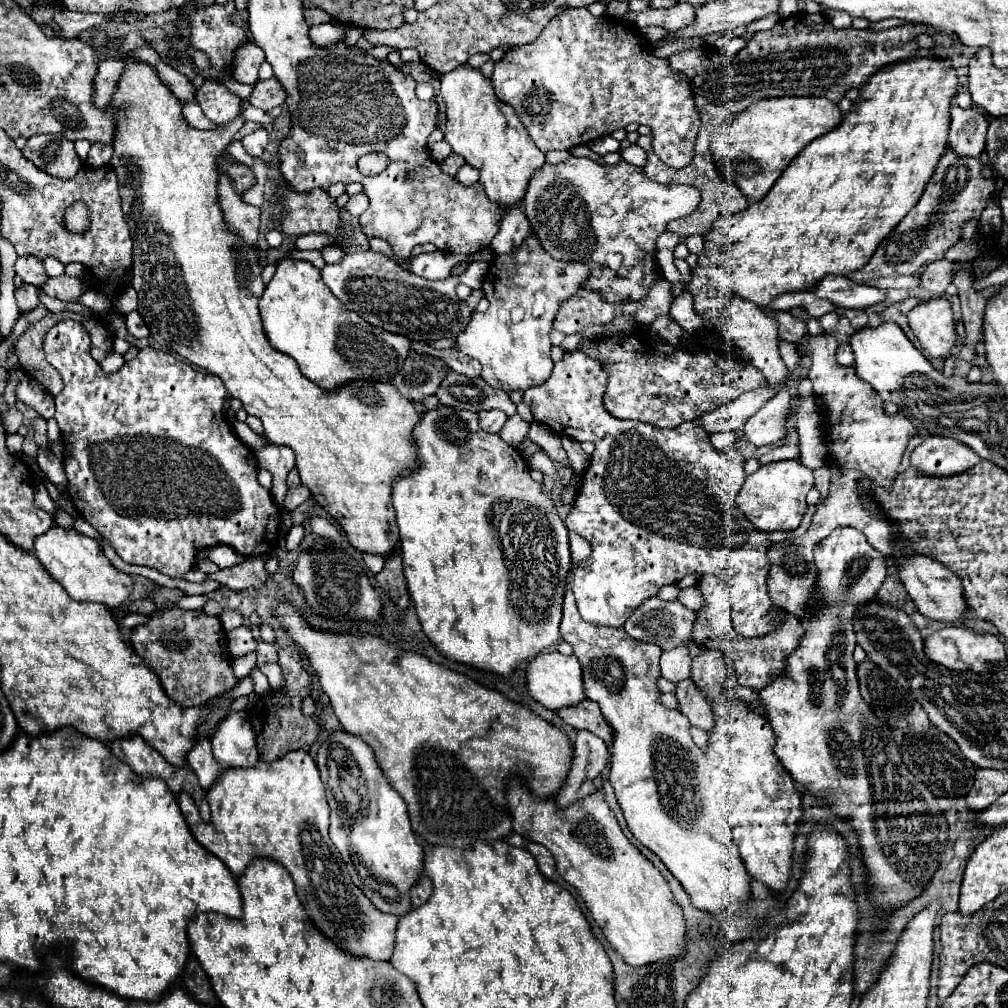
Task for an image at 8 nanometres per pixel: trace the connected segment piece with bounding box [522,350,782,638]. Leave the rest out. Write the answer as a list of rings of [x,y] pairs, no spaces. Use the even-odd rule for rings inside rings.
[[[576,350],[576,352],[566,352],[564,358],[554,364],[554,370],[552,370],[552,376],[542,384],[542,386],[536,386],[536,388],[530,388],[528,392],[524,392],[522,400],[524,404],[530,406],[532,410],[532,416],[536,422],[540,424],[546,424],[550,430],[554,430],[558,436],[568,436],[568,438],[574,438],[574,440],[590,440],[596,444],[596,450],[594,454],[590,456],[590,466],[586,468],[586,472],[582,474],[582,480],[580,480],[580,486],[578,486],[578,492],[576,492],[576,500],[574,500],[574,506],[572,510],[568,512],[566,516],[566,526],[576,532],[578,536],[582,536],[590,546],[592,546],[592,552],[586,560],[578,562],[574,566],[574,572],[572,572],[572,592],[574,592],[574,598],[578,602],[578,610],[582,614],[584,620],[592,622],[592,624],[602,624],[602,626],[624,626],[624,622],[628,620],[628,616],[648,598],[656,596],[658,590],[662,586],[668,586],[668,584],[676,584],[680,582],[684,576],[688,574],[714,574],[722,580],[726,580],[730,586],[732,586],[732,604],[734,604],[734,626],[736,630],[746,636],[746,638],[756,638],[756,636],[766,636],[770,634],[772,630],[776,630],[776,626],[782,622],[782,610],[778,606],[772,604],[770,596],[768,596],[768,590],[766,590],[766,578],[768,578],[768,570],[770,570],[770,562],[768,562],[768,548],[772,546],[772,542],[766,538],[764,532],[758,532],[752,522],[742,514],[738,512],[738,506],[736,506],[736,498],[742,490],[742,484],[746,480],[746,474],[744,474],[744,458],[738,450],[716,450],[712,444],[710,444],[710,436],[704,434],[702,426],[696,422],[696,420],[690,420],[690,422],[682,422],[678,428],[672,428],[672,430],[660,430],[656,426],[650,426],[650,424],[644,424],[644,422],[632,422],[632,420],[616,420],[614,416],[608,416],[608,412],[604,412],[604,406],[602,406],[602,396],[604,396],[604,384],[606,384],[606,376],[604,376],[604,368],[598,360],[592,360],[590,356],[586,356],[582,350]]]

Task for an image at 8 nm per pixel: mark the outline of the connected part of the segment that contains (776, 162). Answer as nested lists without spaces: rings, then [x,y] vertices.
[[[826,98],[758,100],[714,136],[712,152],[716,168],[724,178],[736,182],[750,200],[762,200],[800,150],[818,136],[834,130],[840,122],[842,112],[838,104]]]

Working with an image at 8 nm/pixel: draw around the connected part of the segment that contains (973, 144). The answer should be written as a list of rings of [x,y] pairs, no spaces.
[[[960,106],[950,108],[950,148],[966,158],[980,158],[986,142],[988,120],[974,112],[964,110]]]

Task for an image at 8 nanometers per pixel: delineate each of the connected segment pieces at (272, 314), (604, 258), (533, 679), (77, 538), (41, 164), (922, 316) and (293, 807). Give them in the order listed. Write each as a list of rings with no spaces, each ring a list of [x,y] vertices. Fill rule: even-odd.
[[[280,260],[258,306],[268,342],[292,356],[300,372],[328,392],[352,380],[390,382],[412,346],[410,338],[376,328],[348,310],[322,282],[320,270],[304,260]]]
[[[570,158],[568,162],[562,162],[562,164],[544,164],[540,170],[536,170],[536,176],[532,176],[532,184],[528,186],[528,196],[524,196],[524,214],[526,218],[530,220],[530,226],[532,226],[532,232],[536,232],[536,238],[540,242],[540,246],[556,260],[572,260],[572,262],[582,262],[590,268],[590,274],[586,276],[582,288],[588,288],[588,290],[594,290],[598,292],[606,302],[628,302],[628,300],[640,300],[642,296],[648,294],[648,290],[652,288],[656,276],[660,276],[660,270],[658,270],[658,264],[656,264],[656,240],[658,236],[666,230],[666,224],[670,220],[676,220],[676,218],[684,218],[684,216],[690,216],[700,204],[700,192],[698,188],[692,188],[692,186],[684,186],[684,184],[658,184],[654,180],[648,180],[648,176],[628,164],[626,160],[620,160],[616,166],[606,166],[606,164],[598,164],[590,158]]]
[[[542,652],[528,664],[526,678],[528,678],[530,696],[552,712],[578,704],[586,698],[582,684],[582,668],[576,656],[564,656],[560,652]]]
[[[52,526],[46,534],[38,536],[34,542],[36,558],[42,566],[58,580],[70,598],[84,602],[98,602],[106,606],[110,612],[118,610],[128,596],[132,594],[132,578],[120,570],[116,570],[108,558],[102,554],[102,548],[96,540],[78,534],[76,530],[64,530],[60,526]]]
[[[34,134],[28,138],[22,154],[42,172],[62,180],[70,180],[82,168],[74,150],[74,142],[66,140],[66,136]]]
[[[946,298],[918,304],[908,312],[908,326],[932,358],[946,358],[956,344],[956,324]]]
[[[288,752],[284,758],[266,764],[260,760],[258,766],[248,768],[248,770],[222,770],[216,786],[208,792],[208,804],[212,810],[212,820],[210,824],[204,824],[196,804],[192,804],[190,796],[180,796],[178,798],[180,810],[188,822],[188,828],[196,842],[204,846],[210,854],[220,858],[226,868],[240,878],[248,864],[254,858],[268,858],[278,864],[282,864],[298,890],[300,902],[304,904],[304,910],[310,918],[310,922],[324,934],[328,940],[332,940],[340,950],[358,956],[358,958],[372,958],[372,960],[390,960],[394,952],[394,940],[396,940],[396,924],[398,918],[392,914],[380,912],[370,898],[352,882],[348,876],[346,864],[336,852],[336,848],[330,844],[328,838],[328,816],[330,816],[330,806],[326,802],[326,790],[324,784],[320,782],[318,768],[310,754],[306,752]]]

